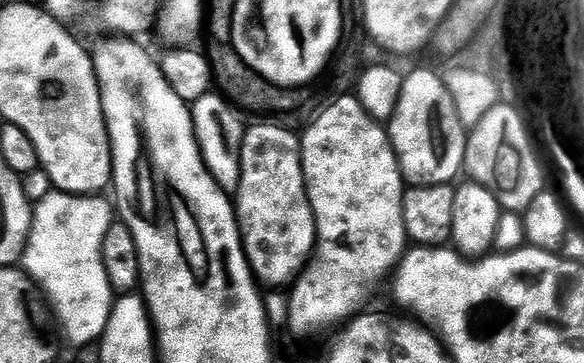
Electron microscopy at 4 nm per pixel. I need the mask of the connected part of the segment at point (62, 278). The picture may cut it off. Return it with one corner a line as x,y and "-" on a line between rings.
53,190
35,201
32,229
22,257
24,271
36,281
54,313
55,323
56,320
60,323
65,338
72,344
99,341
113,306
114,293
102,266
102,238
106,238
106,230
110,230
114,222
114,208
104,198
100,194
76,195
73,192

